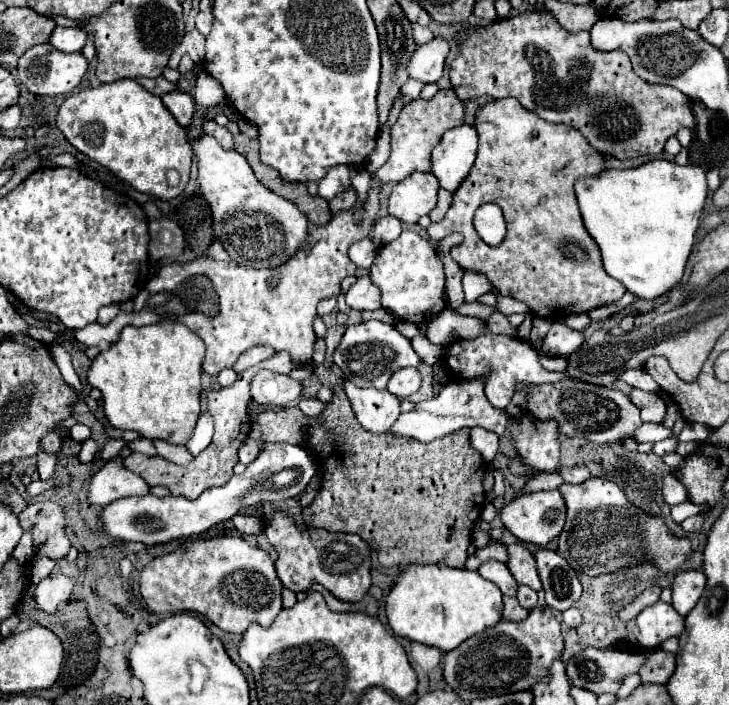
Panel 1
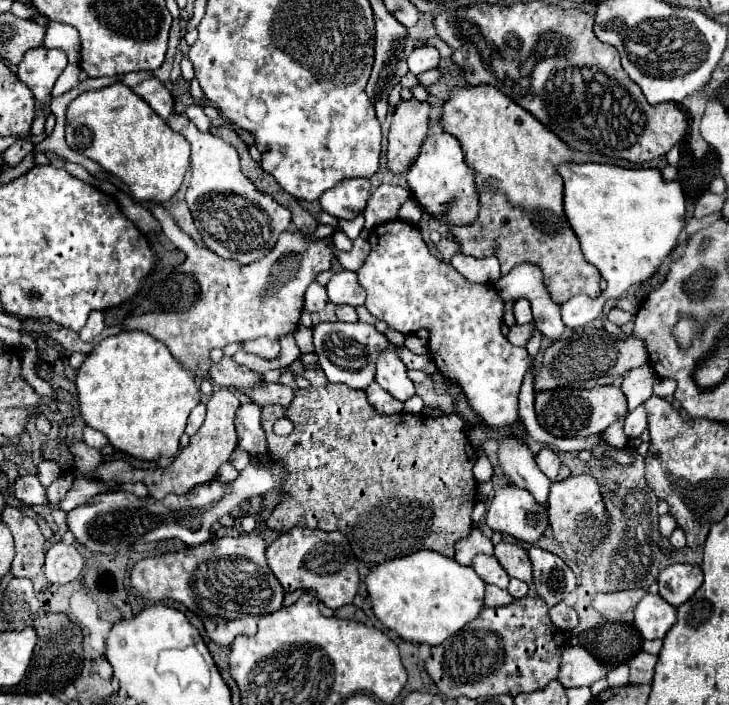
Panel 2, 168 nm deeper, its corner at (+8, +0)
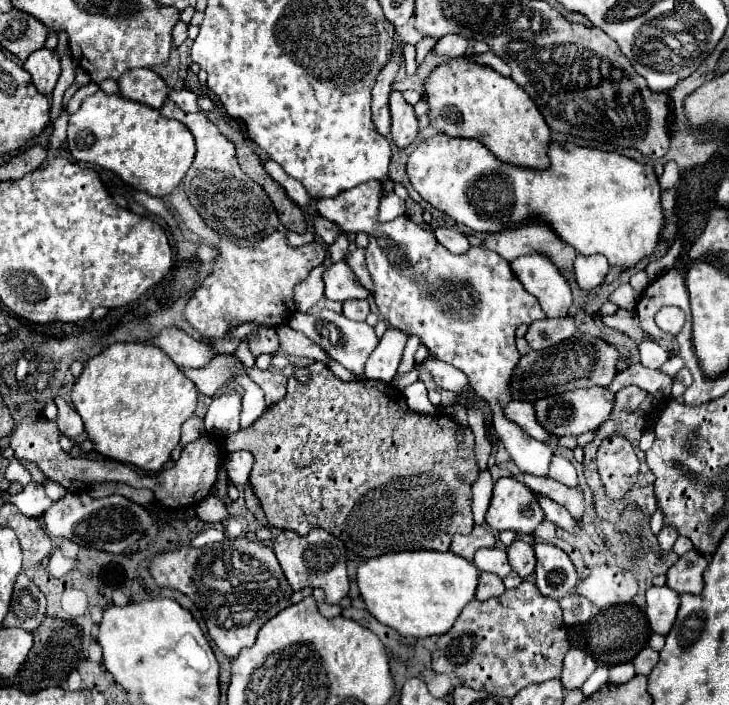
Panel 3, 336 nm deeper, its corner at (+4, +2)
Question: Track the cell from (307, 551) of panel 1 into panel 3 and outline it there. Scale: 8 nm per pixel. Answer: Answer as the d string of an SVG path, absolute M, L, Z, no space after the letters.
M314 528L306 536L282 530L280 536L274 540L274 552L292 590L302 590L306 586L312 588L320 586L326 592L326 604L338 604L348 594L350 580L346 568L346 546L326 530Z

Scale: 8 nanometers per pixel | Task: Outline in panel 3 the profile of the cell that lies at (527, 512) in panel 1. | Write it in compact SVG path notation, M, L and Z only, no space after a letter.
M500 478L494 484L494 496L486 512L486 524L492 530L534 534L542 520L544 512L536 494L518 478Z

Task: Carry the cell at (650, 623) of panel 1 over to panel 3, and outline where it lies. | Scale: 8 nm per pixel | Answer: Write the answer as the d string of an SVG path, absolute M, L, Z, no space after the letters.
M668 586L648 588L646 590L646 616L656 634L666 634L676 618L680 596Z

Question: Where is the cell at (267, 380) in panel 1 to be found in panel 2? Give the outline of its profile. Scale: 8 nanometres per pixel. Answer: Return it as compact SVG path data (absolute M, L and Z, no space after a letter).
M222 356L222 360L216 364L212 362L212 366L208 368L208 378L212 378L214 384L218 386L226 386L226 388L252 388L254 384L262 382L258 372L252 372L240 364L236 364L230 356Z

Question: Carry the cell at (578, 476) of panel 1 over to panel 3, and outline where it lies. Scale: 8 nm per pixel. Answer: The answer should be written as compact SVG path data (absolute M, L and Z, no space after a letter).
M554 456L552 458L548 476L554 478L554 480L558 480L558 482L564 482L568 486L578 486L578 478L576 478L574 466L566 458L562 458L562 456Z

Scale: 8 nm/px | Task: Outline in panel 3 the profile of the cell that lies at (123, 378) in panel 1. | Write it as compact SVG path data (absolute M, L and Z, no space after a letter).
M120 342L108 346L86 362L80 378L74 384L72 404L100 454L120 462L136 464L144 470L160 470L164 462L168 462L170 452L180 442L182 424L196 410L198 390L158 346L150 342Z

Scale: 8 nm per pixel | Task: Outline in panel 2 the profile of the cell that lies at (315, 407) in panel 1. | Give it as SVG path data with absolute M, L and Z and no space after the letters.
M266 382L264 386L256 386L256 390L240 390L246 398L256 402L258 406L268 406L268 404L282 404L288 406L292 402L294 390L276 382Z

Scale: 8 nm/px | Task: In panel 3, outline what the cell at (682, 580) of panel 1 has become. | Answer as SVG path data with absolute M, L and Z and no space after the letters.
M696 550L686 552L666 574L666 586L676 594L700 594L704 588L702 572L708 562Z

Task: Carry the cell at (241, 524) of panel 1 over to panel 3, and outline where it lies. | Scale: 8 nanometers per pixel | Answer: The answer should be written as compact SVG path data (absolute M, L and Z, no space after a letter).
M208 496L196 506L196 516L204 522L224 522L230 514L222 500L218 500L216 496Z

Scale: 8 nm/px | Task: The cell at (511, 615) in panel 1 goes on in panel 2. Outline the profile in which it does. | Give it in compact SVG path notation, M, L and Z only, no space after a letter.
M492 584L486 586L486 596L484 596L484 606L508 606L512 604L512 596L508 594L508 590L500 590Z

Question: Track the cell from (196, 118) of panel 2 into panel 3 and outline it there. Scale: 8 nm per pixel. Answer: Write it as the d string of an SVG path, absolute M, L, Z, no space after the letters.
M186 88L182 90L170 90L170 96L168 96L178 108L182 108L184 112L200 112L198 108L198 96Z

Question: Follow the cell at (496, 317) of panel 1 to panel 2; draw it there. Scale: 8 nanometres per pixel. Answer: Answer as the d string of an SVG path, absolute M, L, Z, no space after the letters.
M532 324L514 326L514 328L510 328L508 338L510 338L510 342L512 342L512 344L516 344L516 346L526 346L526 342L530 340L530 336L532 336L532 332L534 332L534 330L536 330L536 328L534 328Z

